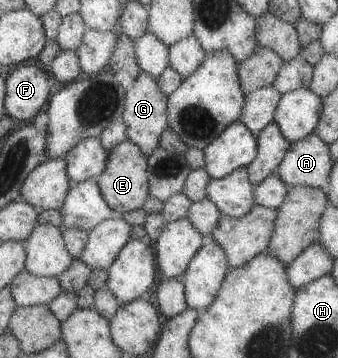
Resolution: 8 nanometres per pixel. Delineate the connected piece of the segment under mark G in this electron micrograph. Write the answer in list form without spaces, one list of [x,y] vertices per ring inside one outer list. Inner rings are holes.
[[[139,72],[134,79],[133,86],[124,92],[121,121],[124,124],[126,139],[147,156],[156,149],[161,133],[168,127],[167,118],[164,116],[167,96],[159,92],[156,79],[149,74]]]

